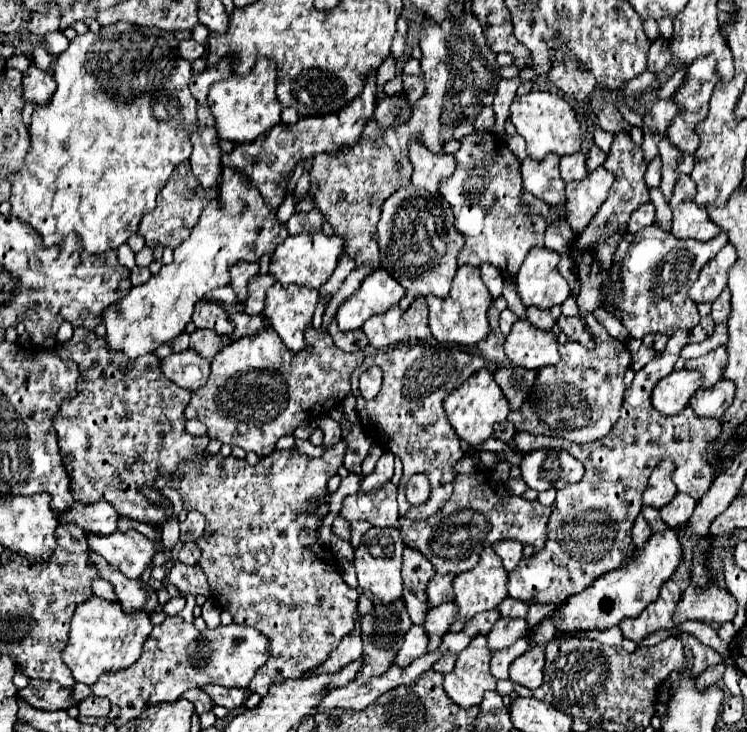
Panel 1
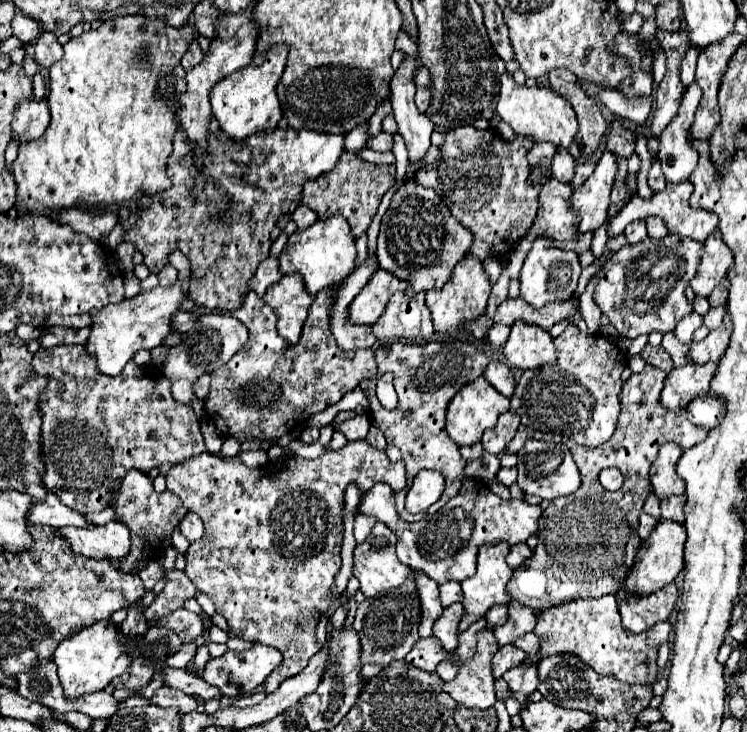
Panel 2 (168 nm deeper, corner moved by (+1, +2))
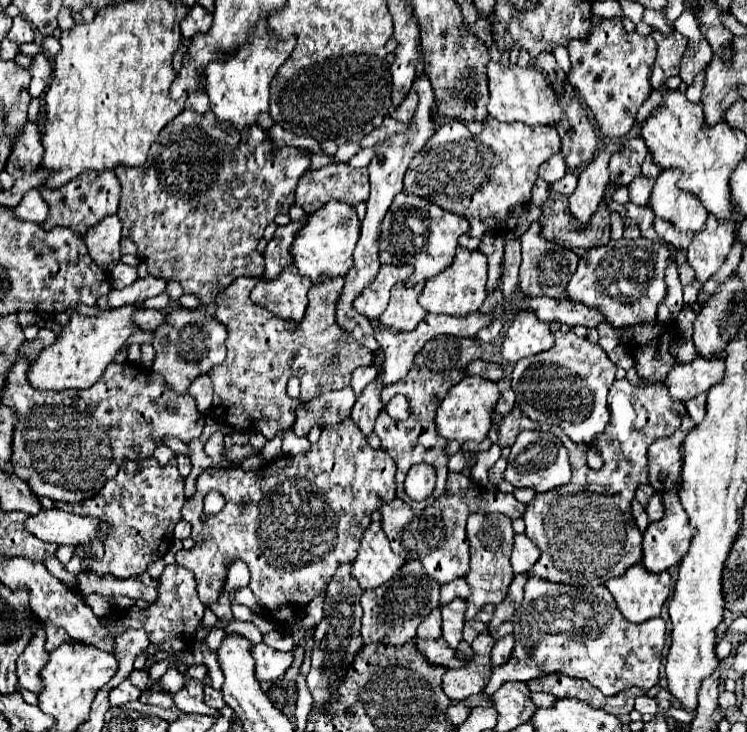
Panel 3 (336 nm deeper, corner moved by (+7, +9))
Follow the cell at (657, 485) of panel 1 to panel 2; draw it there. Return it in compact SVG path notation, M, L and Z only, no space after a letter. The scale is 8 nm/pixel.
M668 442L660 448L658 458L650 468L650 482L660 498L672 494L684 494L684 480L680 480L680 476L676 474L676 462L680 456L682 456L682 448Z

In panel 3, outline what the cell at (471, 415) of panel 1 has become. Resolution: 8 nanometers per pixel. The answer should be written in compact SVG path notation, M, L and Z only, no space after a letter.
M466 375L460 383L456 383L448 391L448 395L442 399L442 403L436 409L438 433L442 437L446 437L448 441L456 439L460 443L464 443L468 439L474 439L474 441L486 439L490 421L492 421L492 407L496 405L498 399L500 399L500 391L498 391L496 383L486 381L478 375Z

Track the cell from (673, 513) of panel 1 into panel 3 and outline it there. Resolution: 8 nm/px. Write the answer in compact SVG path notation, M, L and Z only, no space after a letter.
M654 493L654 497L650 499L650 505L646 505L646 513L650 517L650 521L658 521L664 517L664 499L662 493Z

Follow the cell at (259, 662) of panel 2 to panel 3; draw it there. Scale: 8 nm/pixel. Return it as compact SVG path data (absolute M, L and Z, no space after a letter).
M266 643L252 647L252 657L256 659L256 679L258 681L276 681L292 665L292 653L282 653Z

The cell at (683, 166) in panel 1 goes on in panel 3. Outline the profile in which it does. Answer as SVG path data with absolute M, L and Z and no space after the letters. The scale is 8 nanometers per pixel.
M704 71L696 75L696 79L694 79L692 85L688 85L688 89L686 89L686 97L688 97L690 101L700 101L702 85L704 85Z

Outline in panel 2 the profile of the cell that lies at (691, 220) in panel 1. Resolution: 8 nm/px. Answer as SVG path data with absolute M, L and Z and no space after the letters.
M686 180L686 182L680 182L680 184L666 184L666 188L658 194L654 194L650 200L644 200L640 196L632 196L632 200L624 206L624 210L618 216L614 216L612 220L608 220L608 234L610 236L622 234L624 228L634 220L646 220L650 216L658 216L658 218L664 220L666 228L672 234L686 236L686 238L696 240L696 242L704 242L718 228L718 218L716 218L716 214L712 214L708 210L690 208L690 204L688 204L690 194L692 194L692 184Z

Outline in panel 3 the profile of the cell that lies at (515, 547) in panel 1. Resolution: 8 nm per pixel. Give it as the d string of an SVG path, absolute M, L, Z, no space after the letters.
M526 535L514 537L514 549L512 549L512 559L510 559L514 573L526 573L528 569L534 567L538 557L540 557L538 547Z

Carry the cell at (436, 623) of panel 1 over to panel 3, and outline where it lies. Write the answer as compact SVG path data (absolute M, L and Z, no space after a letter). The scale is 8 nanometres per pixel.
M454 599L446 607L442 607L442 637L450 647L456 647L462 641L464 611L466 611L464 599Z

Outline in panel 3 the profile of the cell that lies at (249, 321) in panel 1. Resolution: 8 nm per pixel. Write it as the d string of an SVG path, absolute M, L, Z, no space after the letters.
M180 307L166 317L164 325L156 329L156 337L152 343L152 347L156 349L152 371L160 373L166 379L166 383L172 387L172 391L182 395L188 391L190 383L198 375L208 373L214 365L220 365L224 361L226 337L228 337L226 325L216 321L212 315L206 315L200 309Z

